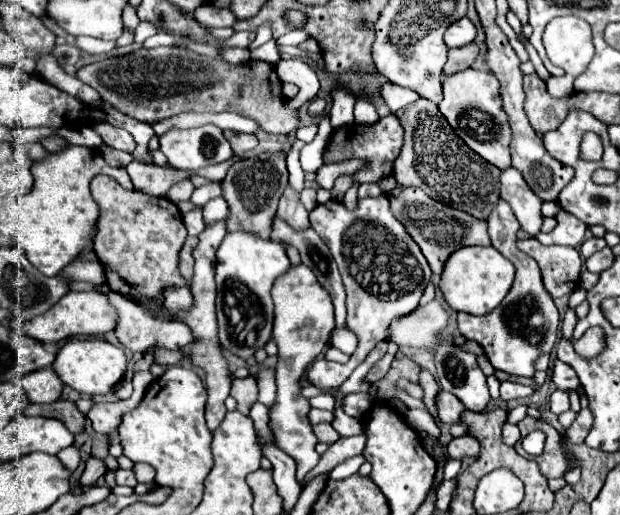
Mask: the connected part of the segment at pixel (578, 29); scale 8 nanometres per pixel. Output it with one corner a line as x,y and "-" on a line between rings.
561,16
561,18
553,18
547,28
545,28
545,34
543,34
543,44
545,44
545,50
547,50
547,56
549,60
563,68
565,70
564,76
551,76
547,80
547,88
549,88
549,94
551,96
568,96
574,92
573,82
575,76
579,76
587,64
591,62
593,58
593,42
591,42
591,28
585,20
581,20
579,16

